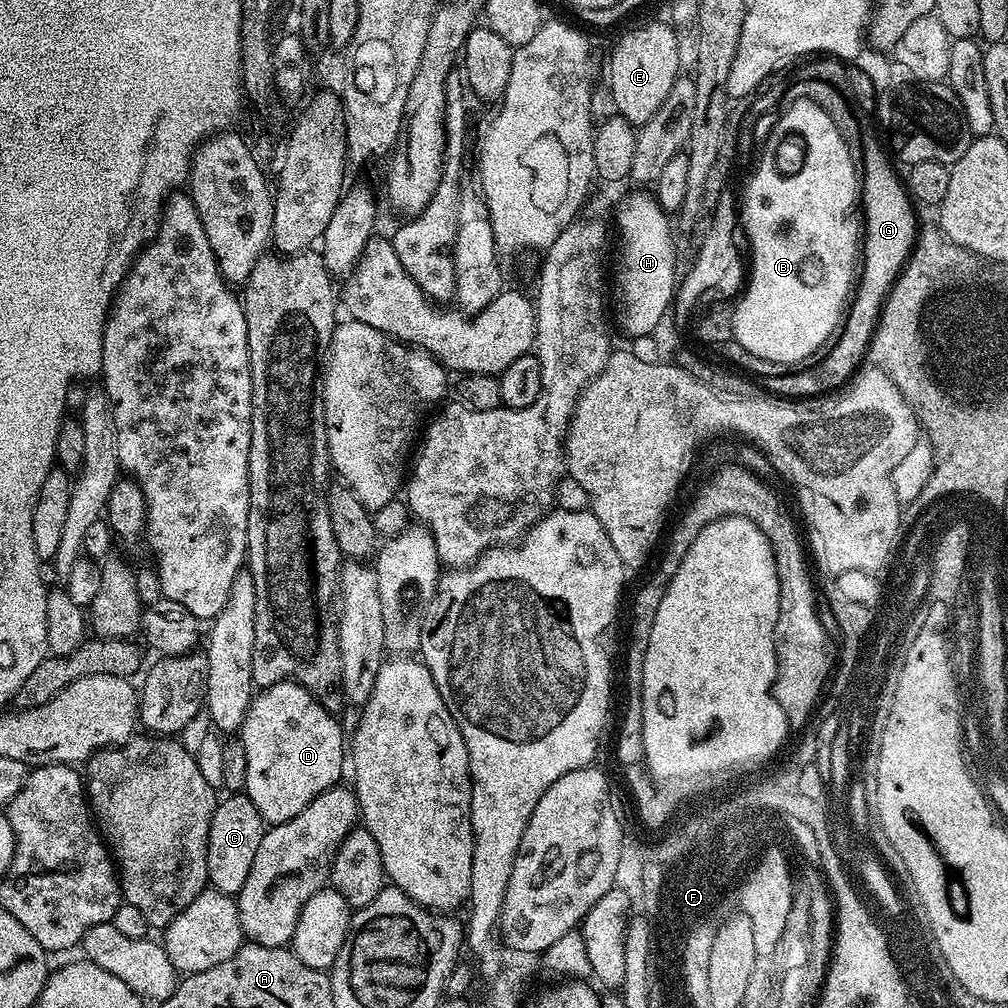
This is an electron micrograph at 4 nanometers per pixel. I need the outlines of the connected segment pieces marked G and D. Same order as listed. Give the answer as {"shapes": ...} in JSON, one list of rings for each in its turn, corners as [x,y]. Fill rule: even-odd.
{"shapes":[[[[857,107],[855,114],[857,120],[863,125],[860,133],[862,134],[862,162],[864,163],[862,179],[858,184],[858,196],[862,201],[862,208],[864,204],[862,263],[858,268],[858,283],[847,305],[842,327],[835,339],[831,341],[826,358],[816,360],[807,366],[797,367],[795,370],[776,370],[773,371],[776,372],[773,376],[765,378],[764,384],[762,383],[763,391],[786,400],[807,400],[827,396],[843,388],[857,372],[861,371],[872,336],[876,332],[876,323],[880,321],[880,309],[883,308],[890,290],[896,285],[896,279],[904,271],[912,249],[916,247],[918,223],[916,224],[915,210],[917,209],[914,207],[912,197],[908,194],[905,181],[901,173],[900,176],[896,173],[897,165],[877,125],[873,123],[873,113],[869,109],[867,112],[866,109]]],[[[283,680],[277,684],[271,684],[269,688],[257,691],[253,695],[252,703],[244,716],[244,720],[241,722],[238,739],[246,746],[246,782],[244,783],[244,792],[250,798],[250,802],[254,802],[254,806],[261,818],[264,819],[265,825],[271,826],[282,822],[290,822],[290,818],[294,818],[294,814],[306,810],[306,806],[310,806],[310,802],[314,802],[314,798],[318,798],[318,794],[322,794],[327,788],[335,788],[341,783],[340,775],[343,774],[344,768],[346,772],[346,732],[344,736],[339,722],[320,704],[323,703],[317,697],[313,696],[311,692],[307,692],[302,685],[295,684],[293,680]]]]}

